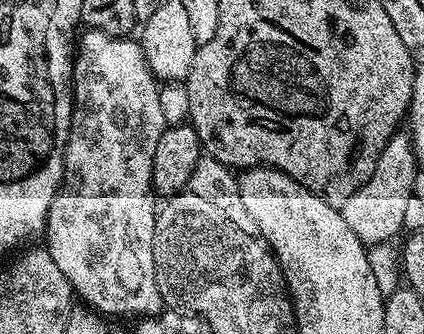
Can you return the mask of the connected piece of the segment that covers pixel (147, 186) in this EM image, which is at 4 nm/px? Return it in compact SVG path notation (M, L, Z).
M90 31L84 32L85 36L80 36L79 42L75 47L75 58L73 61L73 116L71 117L71 125L69 126L69 140L65 146L65 177L61 181L61 187L57 191L56 197L51 201L51 209L49 210L49 216L45 218L45 229L43 232L44 242L47 244L47 249L51 253L51 257L55 261L55 265L59 265L59 270L63 272L63 277L67 277L67 281L73 287L73 294L78 300L81 299L82 304L88 305L92 310L106 316L106 317L121 317L117 315L137 315L136 317L148 317L161 314L163 311L163 304L161 301L161 294L159 293L159 281L155 277L155 253L153 252L153 238L155 237L155 221L157 220L157 212L159 210L158 200L155 198L155 192L153 190L153 178L151 177L151 165L155 161L155 145L159 141L159 137L165 131L167 126L165 118L163 117L163 109L159 105L159 83L155 78L153 70L147 65L145 60L145 54L141 48L140 42L133 37L118 37L116 35L108 35L102 31Z

